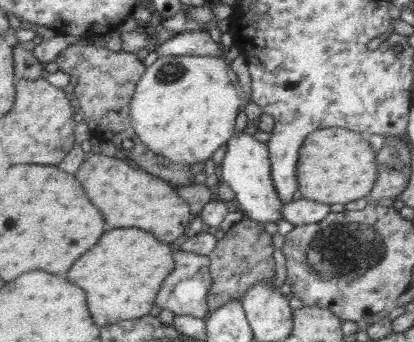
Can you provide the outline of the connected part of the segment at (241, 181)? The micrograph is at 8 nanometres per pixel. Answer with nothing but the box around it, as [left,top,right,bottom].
[220,131,285,225]

